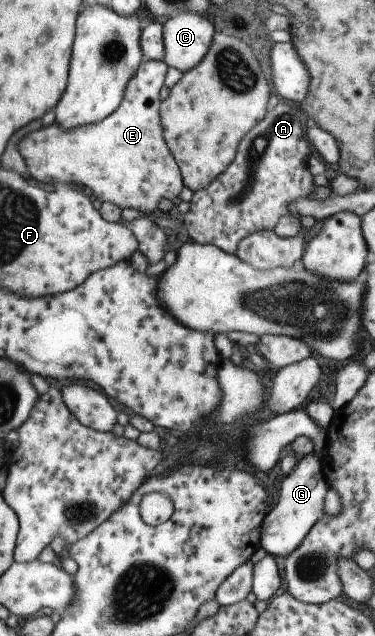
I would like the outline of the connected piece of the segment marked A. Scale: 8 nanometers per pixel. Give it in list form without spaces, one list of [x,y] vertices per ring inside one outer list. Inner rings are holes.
[[[279,101],[273,108],[268,108],[265,116],[237,145],[233,160],[213,180],[201,190],[196,190],[189,202],[189,210],[181,217],[189,238],[193,242],[213,245],[227,254],[234,254],[241,238],[251,232],[272,230],[281,216],[287,214],[287,204],[295,198],[306,198],[313,192],[313,176],[307,169],[311,146],[304,133],[306,116],[299,105],[293,102]]]

